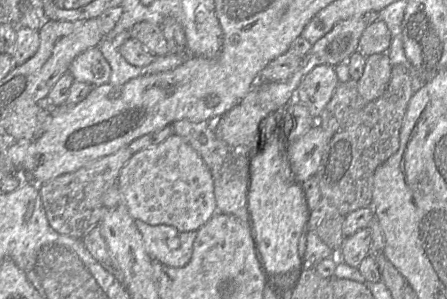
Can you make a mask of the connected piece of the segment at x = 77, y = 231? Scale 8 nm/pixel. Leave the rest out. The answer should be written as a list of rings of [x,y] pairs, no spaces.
[[[129,146],[94,160],[79,170],[60,175],[37,185],[46,218],[56,232],[82,240],[85,234],[98,225],[102,217],[103,195],[117,183],[119,173],[132,156]]]

